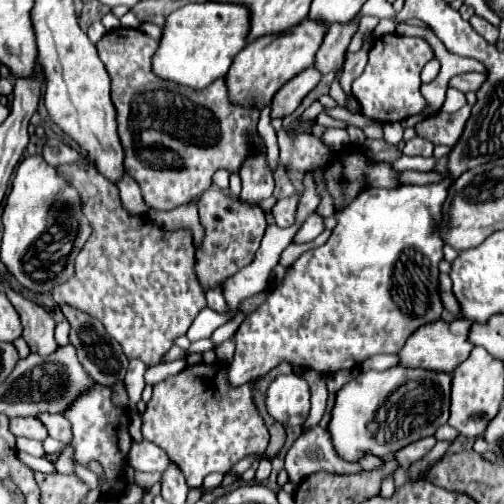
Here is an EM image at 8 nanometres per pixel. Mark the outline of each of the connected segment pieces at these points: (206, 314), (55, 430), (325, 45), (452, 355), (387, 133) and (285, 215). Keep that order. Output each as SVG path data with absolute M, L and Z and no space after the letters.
M204 308L204 310L196 316L196 320L192 322L192 326L188 328L186 336L188 336L190 342L198 342L198 340L202 340L202 338L210 338L212 332L214 332L218 326L226 324L228 320L230 320L228 316Z
M40 414L38 418L48 428L48 436L52 436L54 440L66 442L66 444L72 442L72 426L64 416L60 416L60 414Z
M358 16L348 24L332 24L328 28L328 32L322 40L322 46L316 52L316 60L314 60L314 68L320 74L338 70L338 66L342 64L344 52L350 44L350 38L354 36L356 30L358 30Z
M456 318L454 322L436 320L436 322L430 322L428 326L420 326L420 330L416 330L416 334L412 334L408 342L404 344L404 348L398 352L400 366L426 368L426 370L436 370L436 372L452 372L460 362L464 362L464 358L468 358L470 350L474 348L466 338L470 326L472 322L468 318Z
M387 122L383 125L383 137L392 144L397 145L403 137L403 127L400 122Z
M290 196L290 198L284 198L284 200L278 200L276 206L272 208L272 214L276 218L276 224L286 228L294 222L294 210L296 210L296 198L298 196Z

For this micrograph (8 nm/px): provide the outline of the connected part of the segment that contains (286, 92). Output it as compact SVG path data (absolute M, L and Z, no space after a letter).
M308 68L290 82L286 82L286 86L282 86L272 98L270 118L284 118L292 114L300 106L302 98L318 86L318 82L320 82L320 74L314 68Z

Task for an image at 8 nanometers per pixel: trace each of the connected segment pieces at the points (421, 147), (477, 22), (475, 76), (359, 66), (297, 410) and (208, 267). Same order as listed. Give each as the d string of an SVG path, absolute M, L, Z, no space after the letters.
M412 138L404 146L404 154L408 156L432 156L432 150L434 150L434 144L424 138Z
M472 16L470 18L470 26L486 40L486 42L490 42L490 44L496 44L496 40L498 40L498 28L494 28L490 22L486 22L484 18L480 18L480 16Z
M470 72L470 74L460 74L460 76L454 76L450 80L450 86L460 90L460 92L478 92L480 86L484 84L486 76L484 74L478 74L478 72Z
M372 40L368 44L362 44L362 48L358 52L346 52L346 64L344 64L344 72L342 72L342 78L340 78L340 86L342 86L344 92L350 92L352 80L358 78L364 72L370 46L372 46Z
M278 376L266 396L268 412L274 420L290 426L302 426L310 412L310 386L298 376Z
M210 188L200 196L200 224L204 226L204 240L196 246L194 272L204 292L208 292L210 288L220 286L226 278L236 274L242 266L252 262L264 234L266 218L260 208L244 206L238 198L232 198L218 188Z

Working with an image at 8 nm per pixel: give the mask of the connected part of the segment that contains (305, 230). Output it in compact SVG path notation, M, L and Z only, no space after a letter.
M312 214L312 216L308 216L308 218L304 220L302 230L298 230L298 236L296 236L294 242L298 242L298 244L302 244L302 242L310 242L310 240L314 240L322 230L324 230L322 218L316 216L316 214Z

